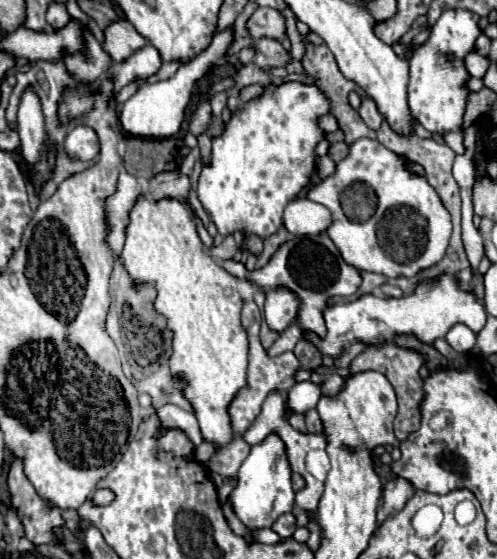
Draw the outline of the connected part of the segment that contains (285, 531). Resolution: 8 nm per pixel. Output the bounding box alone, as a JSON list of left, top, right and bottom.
[272,514,296,538]

